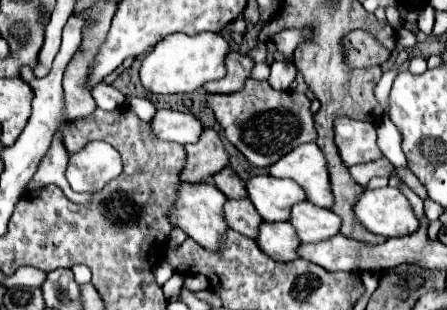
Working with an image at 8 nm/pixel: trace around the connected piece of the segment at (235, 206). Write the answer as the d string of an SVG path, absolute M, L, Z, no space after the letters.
M248 198L226 200L224 220L228 222L228 228L232 228L248 238L256 238L256 226L260 226L260 222L262 222L260 214L256 214L256 210Z

